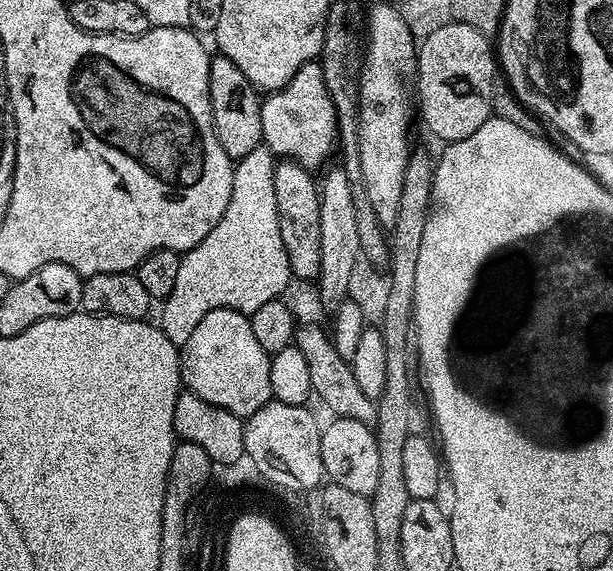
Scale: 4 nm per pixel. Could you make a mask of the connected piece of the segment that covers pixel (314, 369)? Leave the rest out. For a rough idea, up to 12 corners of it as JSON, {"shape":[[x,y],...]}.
{"shape":[[296,330],[314,398],[332,416],[374,428],[377,402],[361,393],[328,332]]}

